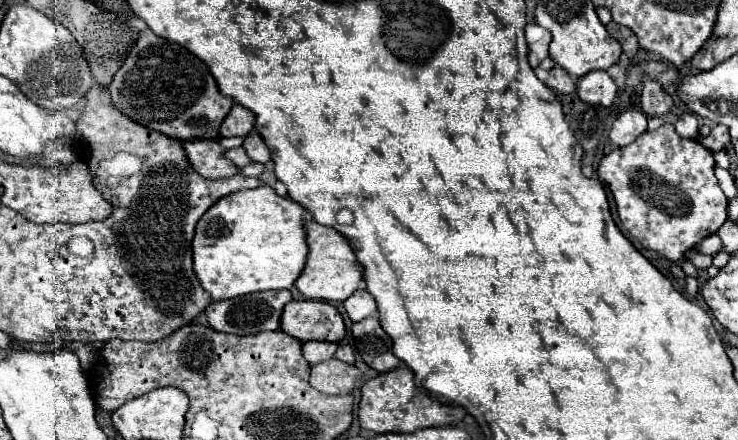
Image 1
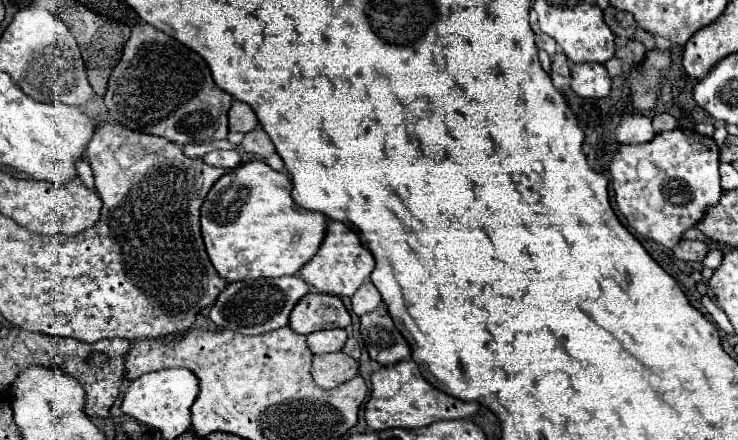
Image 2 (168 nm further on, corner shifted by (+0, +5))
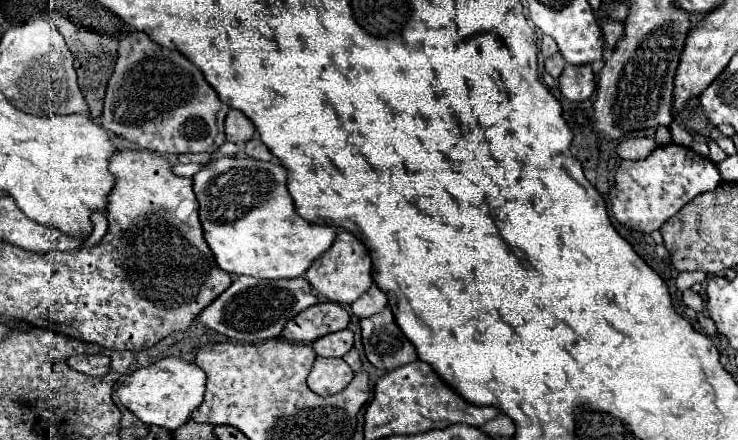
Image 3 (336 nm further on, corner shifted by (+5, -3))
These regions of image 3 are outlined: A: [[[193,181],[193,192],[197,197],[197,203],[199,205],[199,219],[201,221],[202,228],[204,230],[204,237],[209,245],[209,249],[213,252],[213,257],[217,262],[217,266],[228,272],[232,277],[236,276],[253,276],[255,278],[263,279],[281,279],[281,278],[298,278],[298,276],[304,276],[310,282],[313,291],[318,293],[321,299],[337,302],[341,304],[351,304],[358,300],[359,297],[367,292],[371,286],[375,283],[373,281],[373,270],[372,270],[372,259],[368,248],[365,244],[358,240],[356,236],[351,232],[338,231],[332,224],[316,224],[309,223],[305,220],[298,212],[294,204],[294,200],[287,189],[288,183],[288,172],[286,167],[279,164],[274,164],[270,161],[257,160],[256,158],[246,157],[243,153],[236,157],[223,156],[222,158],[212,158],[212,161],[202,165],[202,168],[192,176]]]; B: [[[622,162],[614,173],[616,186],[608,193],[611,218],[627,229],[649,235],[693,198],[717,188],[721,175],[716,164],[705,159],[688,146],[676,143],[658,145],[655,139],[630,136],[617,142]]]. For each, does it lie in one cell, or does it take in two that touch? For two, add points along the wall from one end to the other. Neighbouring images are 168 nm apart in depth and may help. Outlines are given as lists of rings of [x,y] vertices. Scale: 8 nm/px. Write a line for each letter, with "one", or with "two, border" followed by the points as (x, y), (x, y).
A: two, border (338, 231), (331, 245), (308, 267), (304, 275)
B: two, border (658, 145), (643, 159), (622, 159)

